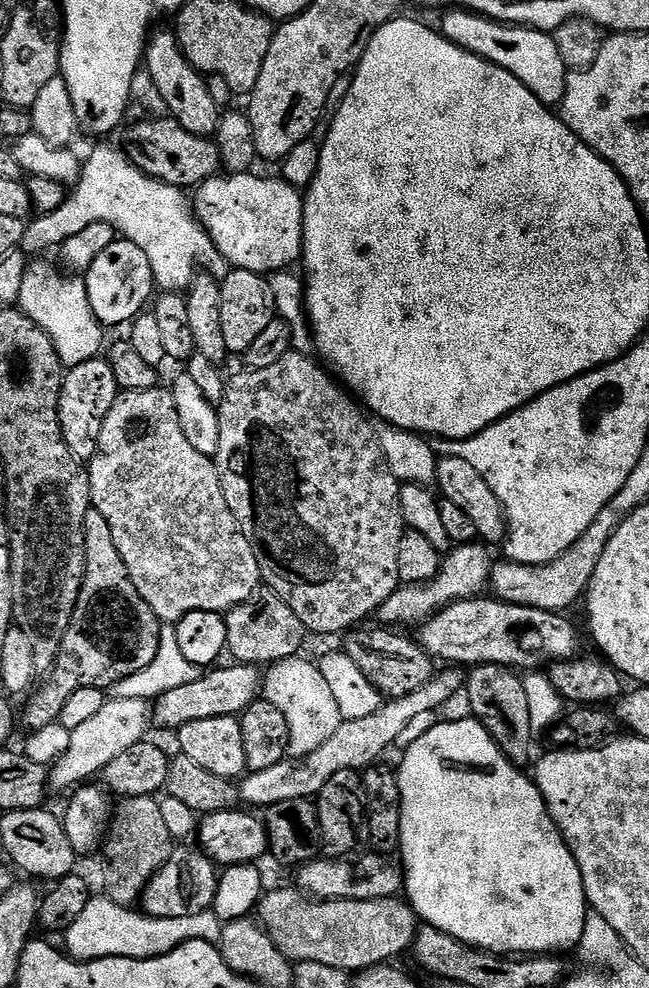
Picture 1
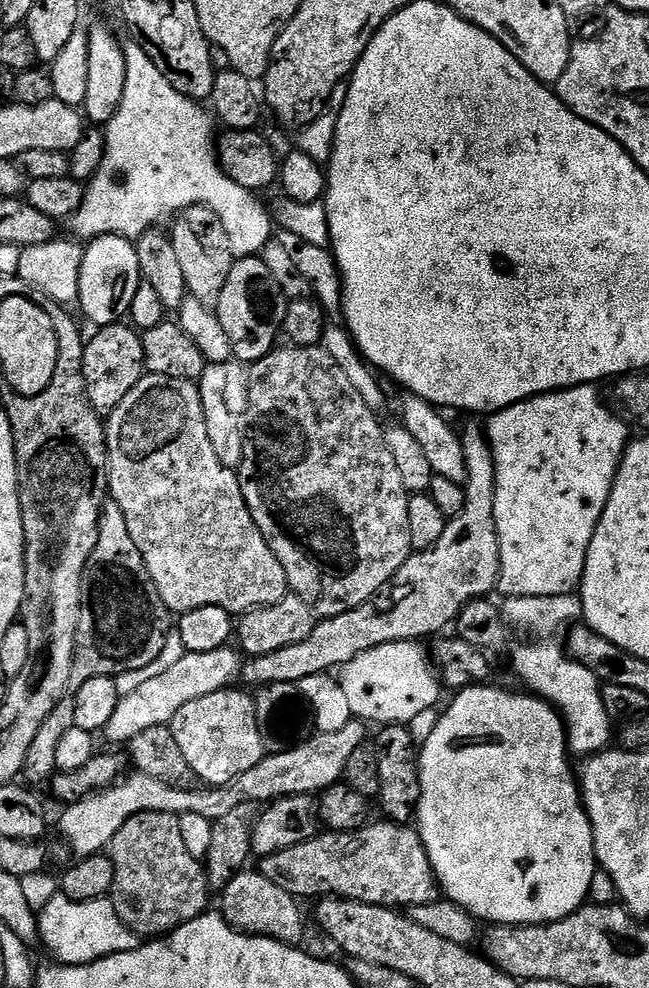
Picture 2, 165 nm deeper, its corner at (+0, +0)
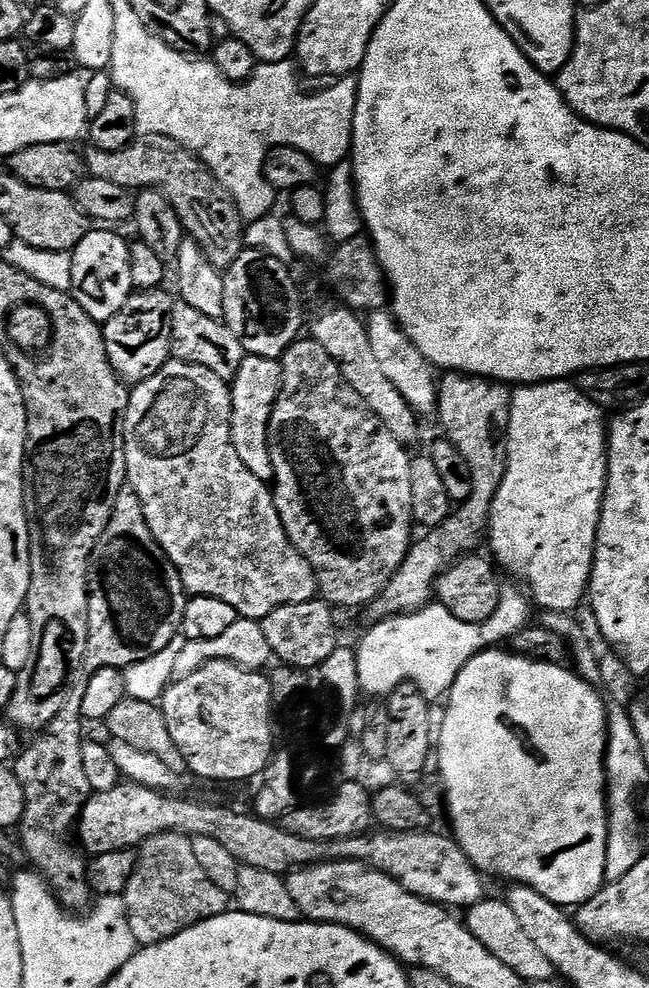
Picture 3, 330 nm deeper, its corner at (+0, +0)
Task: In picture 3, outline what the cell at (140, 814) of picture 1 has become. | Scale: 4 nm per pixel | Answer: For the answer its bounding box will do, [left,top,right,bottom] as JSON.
[123,832,229,945]

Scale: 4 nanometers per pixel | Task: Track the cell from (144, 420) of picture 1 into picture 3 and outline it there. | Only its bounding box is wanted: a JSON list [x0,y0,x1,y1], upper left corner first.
[122,358,317,622]

